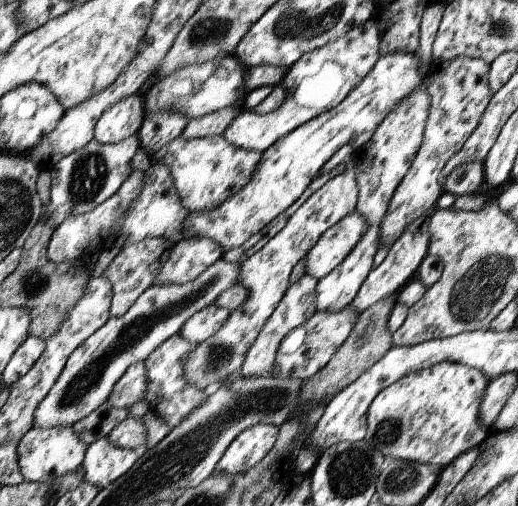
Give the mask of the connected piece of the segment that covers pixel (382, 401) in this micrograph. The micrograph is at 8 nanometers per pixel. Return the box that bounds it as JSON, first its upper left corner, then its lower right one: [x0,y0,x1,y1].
[364,362,490,470]

